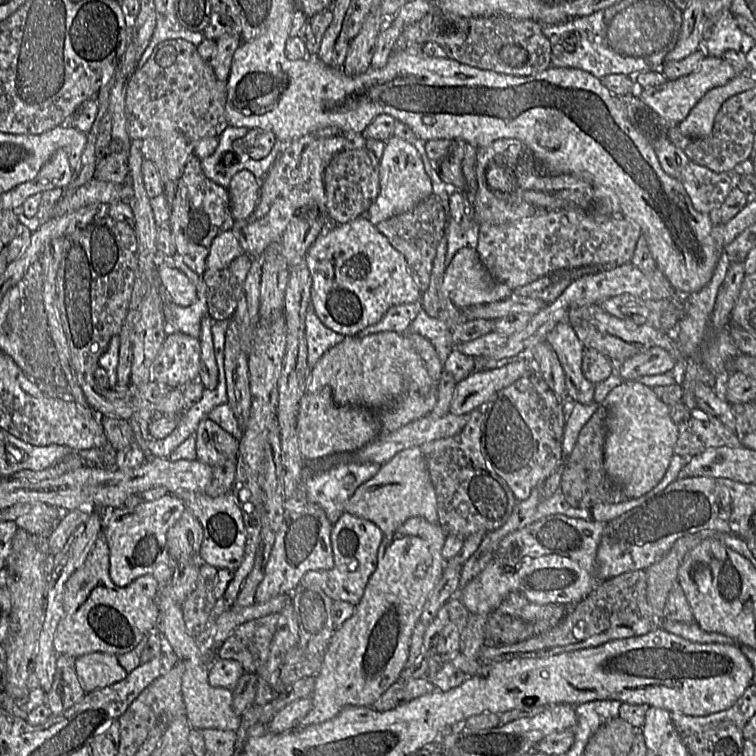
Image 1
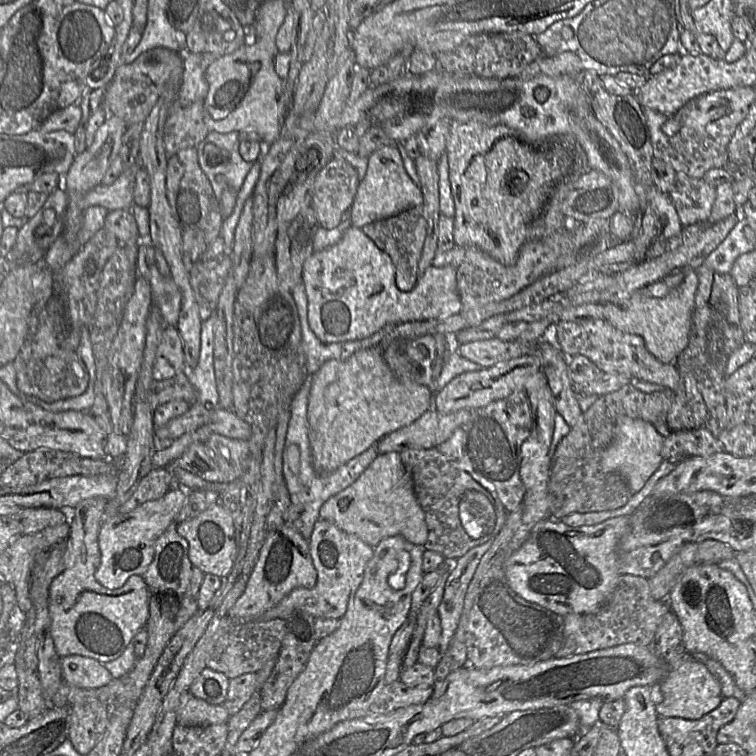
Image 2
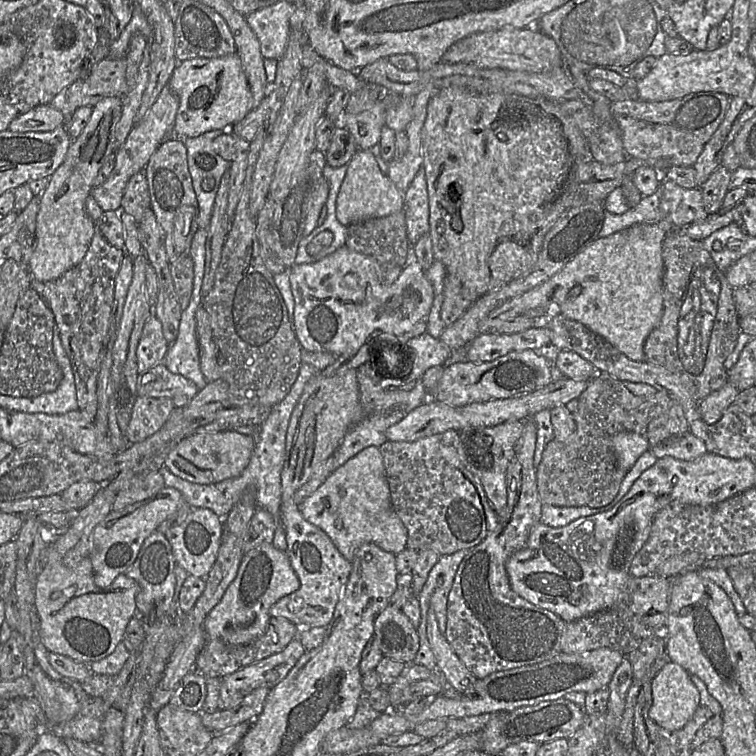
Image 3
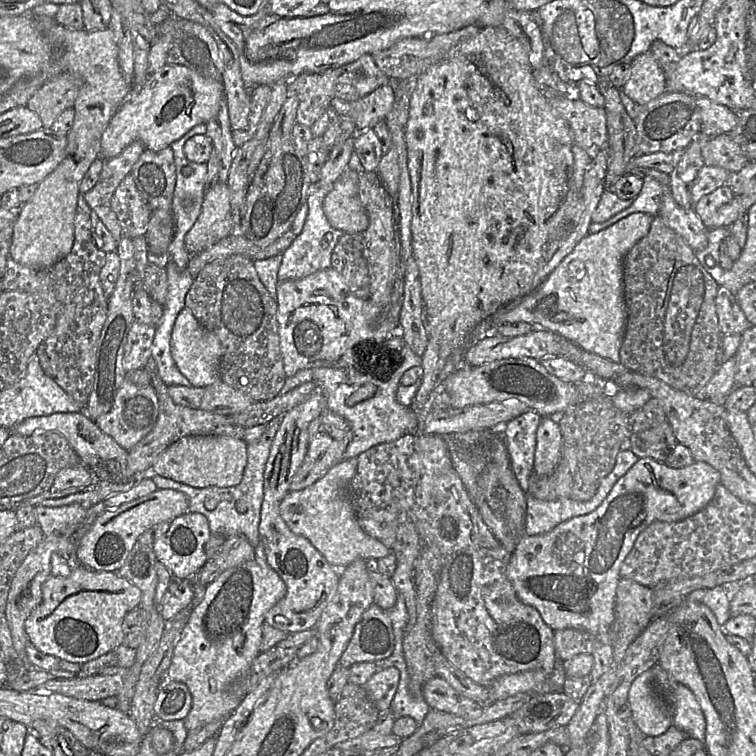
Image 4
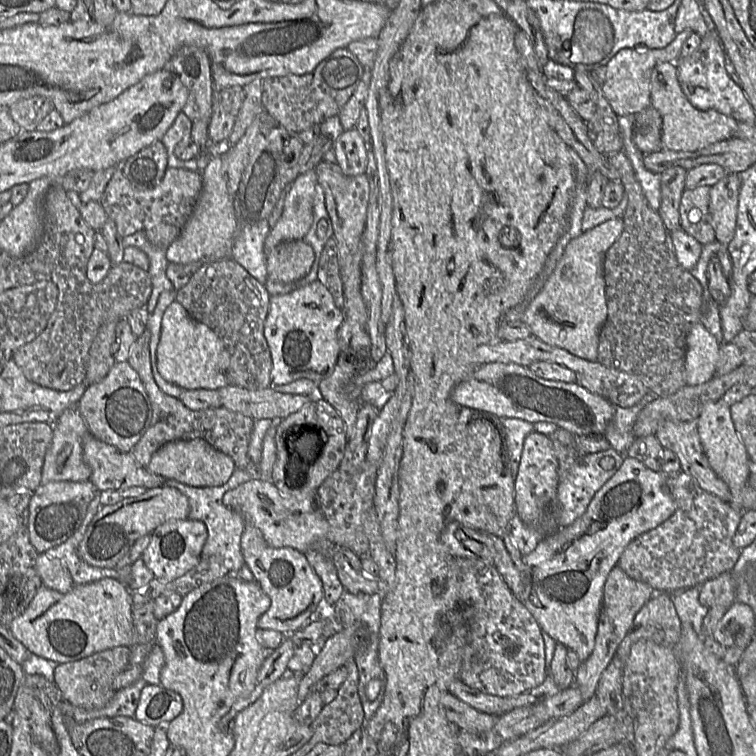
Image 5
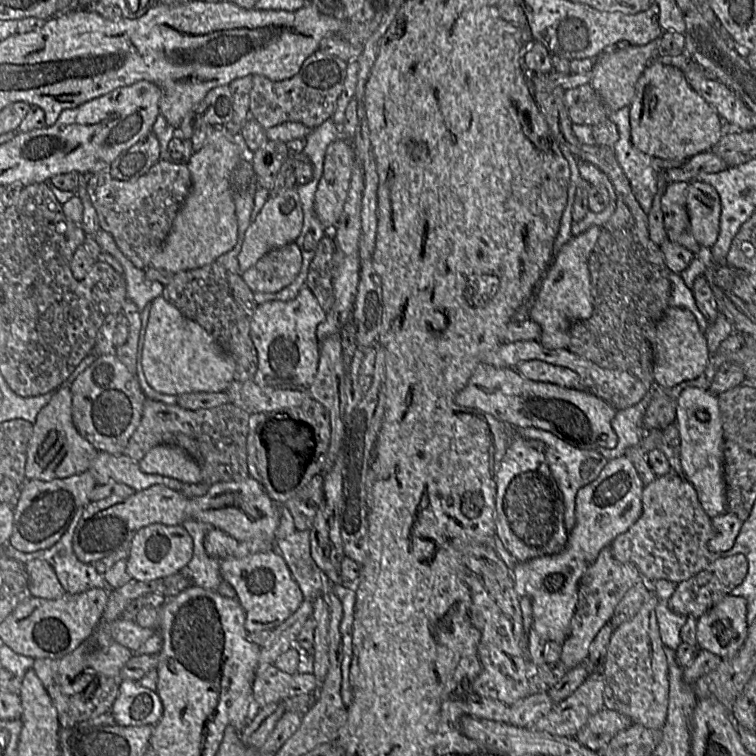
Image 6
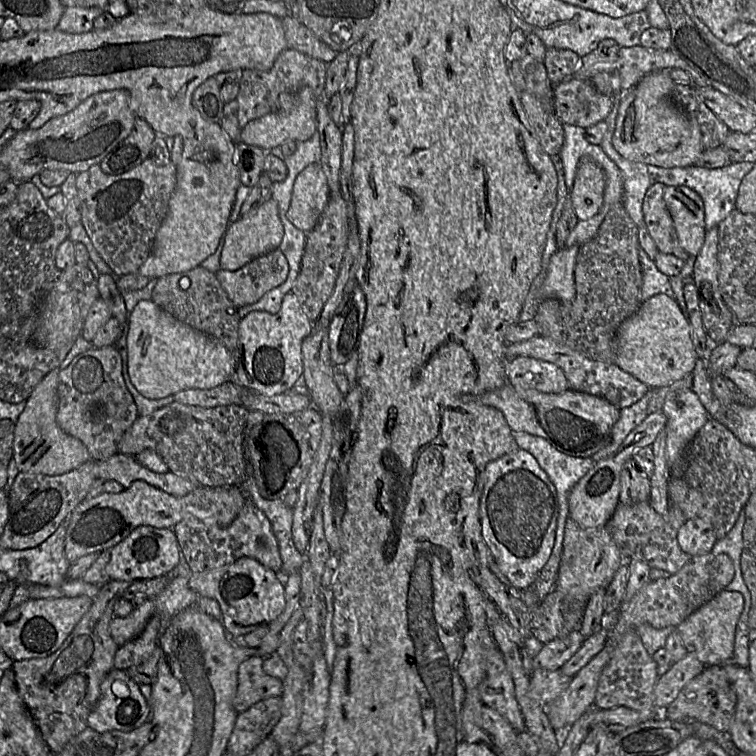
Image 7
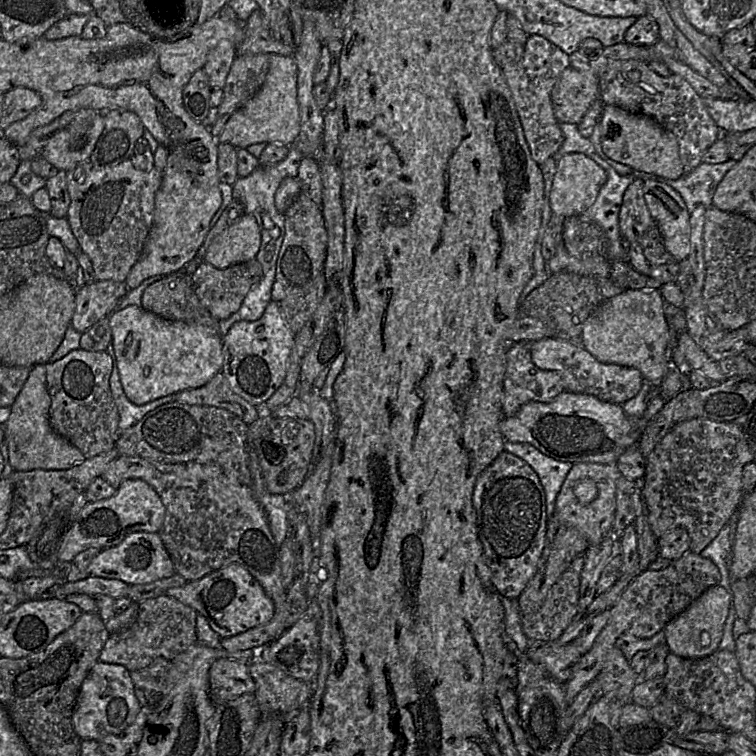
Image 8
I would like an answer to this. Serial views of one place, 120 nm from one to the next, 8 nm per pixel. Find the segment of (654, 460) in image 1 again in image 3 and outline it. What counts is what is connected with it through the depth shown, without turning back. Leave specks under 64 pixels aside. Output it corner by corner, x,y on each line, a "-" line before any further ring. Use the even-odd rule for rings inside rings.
623,431
613,438
613,449
618,465
627,472
651,446
643,433

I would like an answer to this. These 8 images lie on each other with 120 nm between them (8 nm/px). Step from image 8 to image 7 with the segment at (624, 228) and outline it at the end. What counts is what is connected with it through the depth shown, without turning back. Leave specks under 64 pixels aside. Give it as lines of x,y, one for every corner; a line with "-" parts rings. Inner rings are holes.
653,183
647,190
642,212
647,230
660,253
672,254
684,261
690,255
681,247
671,215
664,201
665,184

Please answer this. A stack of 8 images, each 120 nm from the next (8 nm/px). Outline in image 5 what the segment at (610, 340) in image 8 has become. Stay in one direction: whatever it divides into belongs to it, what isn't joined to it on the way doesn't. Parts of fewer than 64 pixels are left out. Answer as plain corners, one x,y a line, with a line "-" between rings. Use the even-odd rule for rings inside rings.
701,322
688,331
685,348
685,381
696,385
715,375
721,342

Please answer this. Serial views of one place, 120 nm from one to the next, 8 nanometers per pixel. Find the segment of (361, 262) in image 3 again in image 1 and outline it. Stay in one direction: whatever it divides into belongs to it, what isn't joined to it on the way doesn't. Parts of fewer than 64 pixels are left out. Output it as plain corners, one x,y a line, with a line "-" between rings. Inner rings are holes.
360,217
344,224
332,226
327,232
321,235
308,250
306,261
312,278
311,303
314,307
316,315
326,327
346,337
356,336
359,332
361,332
368,326
378,323
387,313
387,311
393,306
399,304
421,302
422,300
422,291
414,281
403,254
397,251
390,244
386,236
384,236
377,229
377,226
372,224
366,217
-
474,248
460,249
443,275
442,293
459,309
502,301
512,292
493,278

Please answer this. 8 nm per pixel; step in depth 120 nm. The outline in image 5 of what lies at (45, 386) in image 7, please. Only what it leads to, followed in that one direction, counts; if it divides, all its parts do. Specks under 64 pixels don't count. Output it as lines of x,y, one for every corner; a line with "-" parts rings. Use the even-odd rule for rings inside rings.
77,407
65,410
53,424
53,440
42,469
42,483
53,481
84,481
91,477
91,467
83,455
83,440
90,434

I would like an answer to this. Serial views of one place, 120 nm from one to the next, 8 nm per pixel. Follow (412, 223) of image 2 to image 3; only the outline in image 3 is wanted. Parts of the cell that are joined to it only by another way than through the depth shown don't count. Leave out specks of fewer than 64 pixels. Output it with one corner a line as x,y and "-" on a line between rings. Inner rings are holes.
402,212
348,227
345,247
375,259
381,267
381,282
384,285
393,284
412,260
413,247
407,237
407,226

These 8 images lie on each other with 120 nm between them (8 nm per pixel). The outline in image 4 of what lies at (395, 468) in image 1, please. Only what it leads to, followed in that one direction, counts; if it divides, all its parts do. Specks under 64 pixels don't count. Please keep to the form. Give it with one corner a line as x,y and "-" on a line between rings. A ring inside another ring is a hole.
357,457
341,460
309,487
290,492
280,503
280,515
291,531
307,538
336,569
355,560
377,560
391,554
380,540
367,534
359,525
346,495
346,487
357,470

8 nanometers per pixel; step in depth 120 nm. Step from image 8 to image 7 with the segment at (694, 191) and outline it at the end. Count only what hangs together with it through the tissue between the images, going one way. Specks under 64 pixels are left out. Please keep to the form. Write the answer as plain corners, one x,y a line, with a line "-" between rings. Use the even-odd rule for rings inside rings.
735,162
729,166
708,169
698,166
663,168
648,166
648,173
653,182
666,186
687,186
697,192
704,203
706,229
717,228
729,214
735,210
735,202
743,178
753,169
752,162

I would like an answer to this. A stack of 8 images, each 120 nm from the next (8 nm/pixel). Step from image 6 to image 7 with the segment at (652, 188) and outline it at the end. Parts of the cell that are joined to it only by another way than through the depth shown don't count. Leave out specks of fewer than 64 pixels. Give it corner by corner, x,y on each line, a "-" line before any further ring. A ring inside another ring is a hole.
615,97
613,106
604,120
607,123
608,129
603,136
600,146
621,171
624,188
623,205
628,215
637,227
643,227
643,200
647,190
655,182
649,176
648,165
625,159
616,151
612,144
618,107
619,100
618,97

